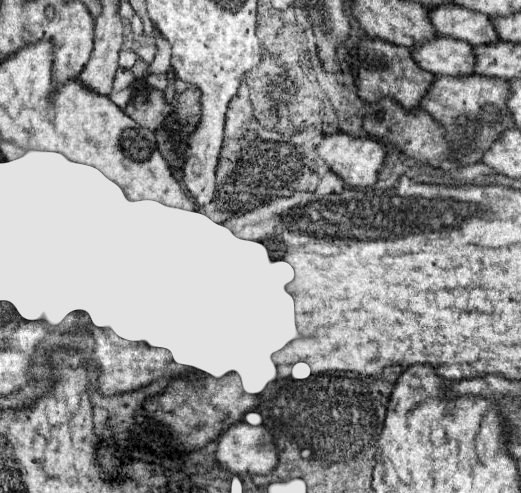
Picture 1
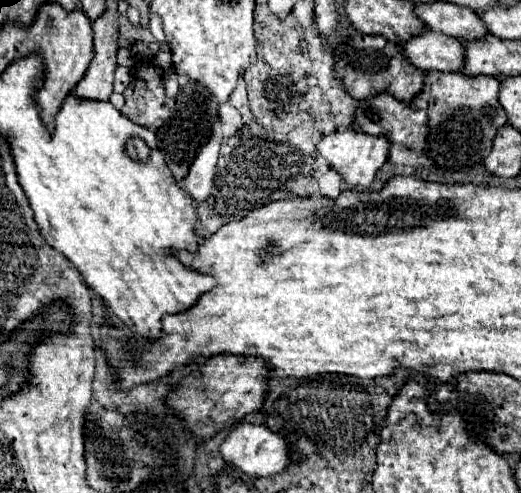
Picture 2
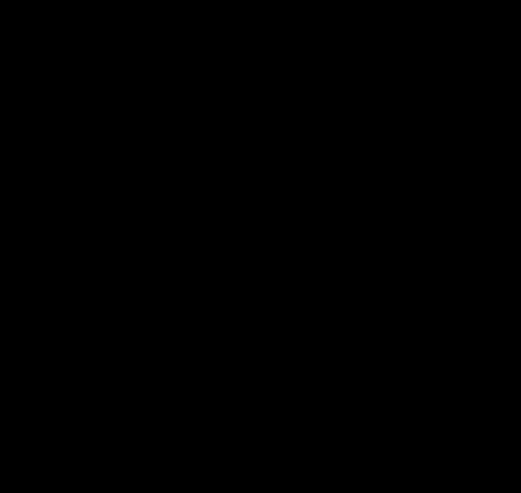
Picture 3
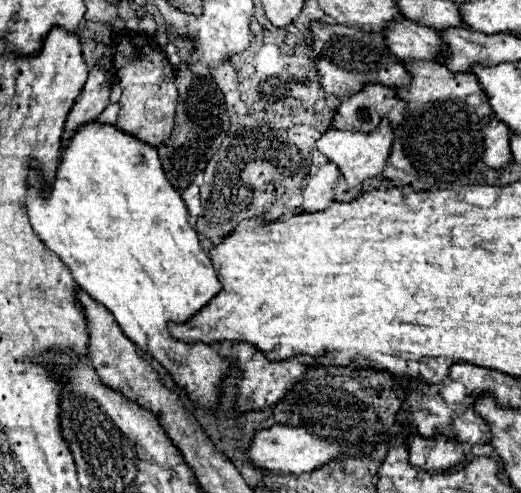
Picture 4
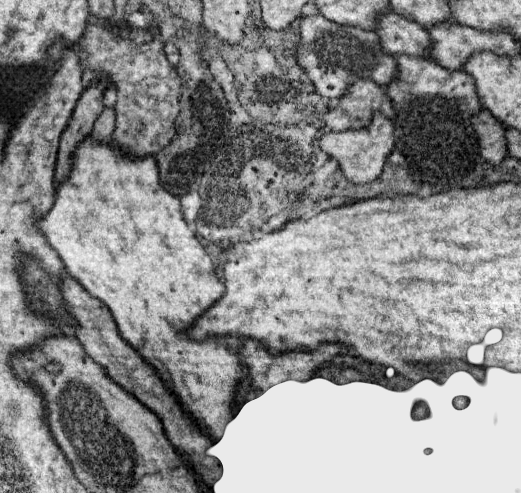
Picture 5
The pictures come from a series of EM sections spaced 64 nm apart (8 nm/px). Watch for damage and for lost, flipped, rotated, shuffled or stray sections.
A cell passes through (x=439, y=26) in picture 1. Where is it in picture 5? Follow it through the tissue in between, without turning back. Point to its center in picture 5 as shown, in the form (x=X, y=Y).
(x=427, y=10)

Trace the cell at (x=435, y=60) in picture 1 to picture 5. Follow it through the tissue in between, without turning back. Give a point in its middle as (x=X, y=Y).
(x=398, y=36)

